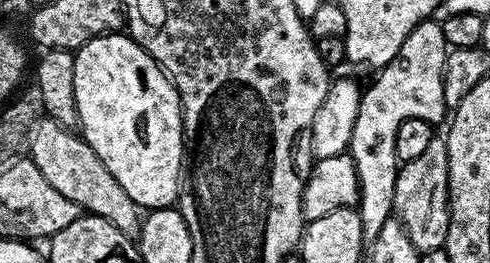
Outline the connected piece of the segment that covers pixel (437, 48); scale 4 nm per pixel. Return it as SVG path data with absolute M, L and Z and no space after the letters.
M431 18L421 20L404 38L404 46L396 50L392 62L377 73L378 76L362 93L362 101L352 126L348 154L354 159L358 175L358 203L356 211L362 219L362 238L369 242L380 234L380 226L391 219L394 211L394 183L400 161L396 154L396 130L408 118L420 118L435 126L448 116L444 102L444 62L448 45L441 23Z

